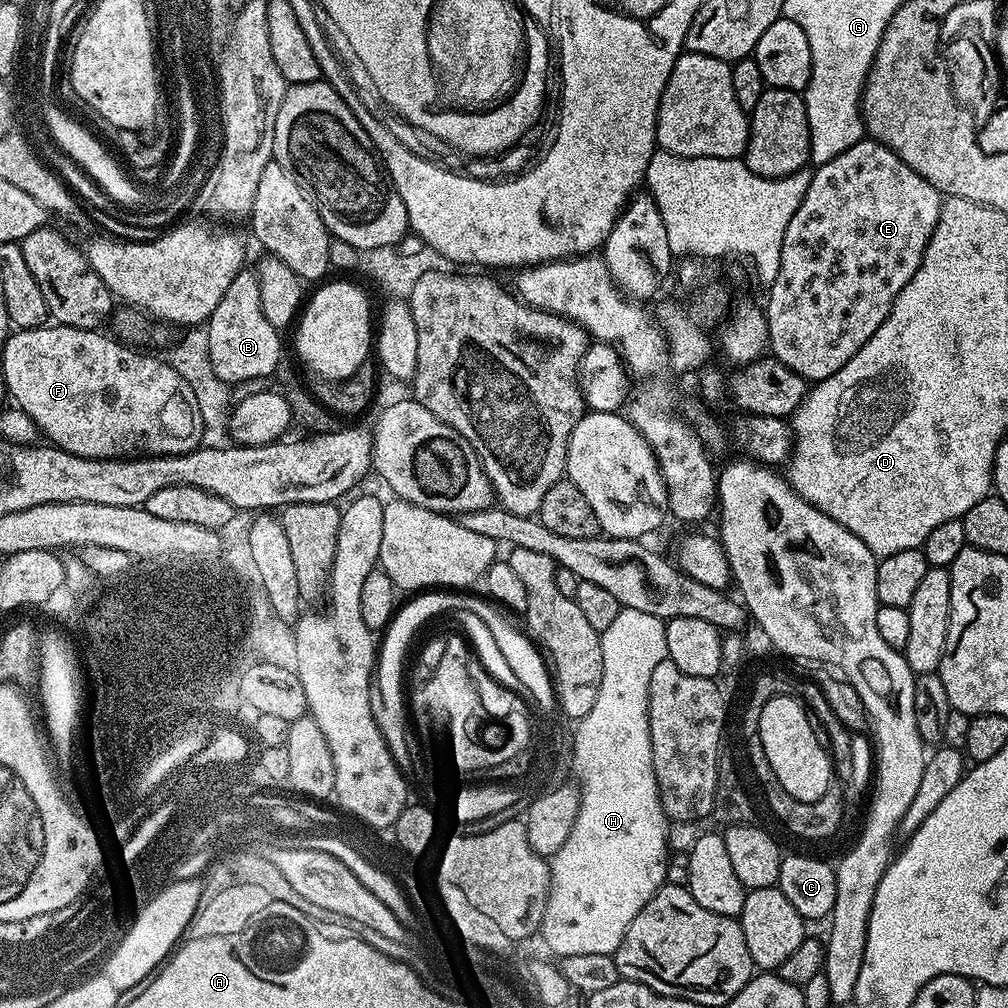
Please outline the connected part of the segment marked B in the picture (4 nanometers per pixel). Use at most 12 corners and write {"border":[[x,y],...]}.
{"border":[[255,271],[239,272],[206,321],[229,386],[271,377],[281,333]]}

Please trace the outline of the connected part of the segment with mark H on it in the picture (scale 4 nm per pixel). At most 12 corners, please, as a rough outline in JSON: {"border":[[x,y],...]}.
{"border":[[621,608],[575,725],[587,785],[542,937],[615,953],[666,882],[648,695],[665,621]]}

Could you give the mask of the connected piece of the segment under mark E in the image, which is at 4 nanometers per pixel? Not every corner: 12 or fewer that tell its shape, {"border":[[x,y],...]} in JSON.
{"border":[[865,138],[812,173],[767,289],[771,355],[838,374],[942,193]]}

